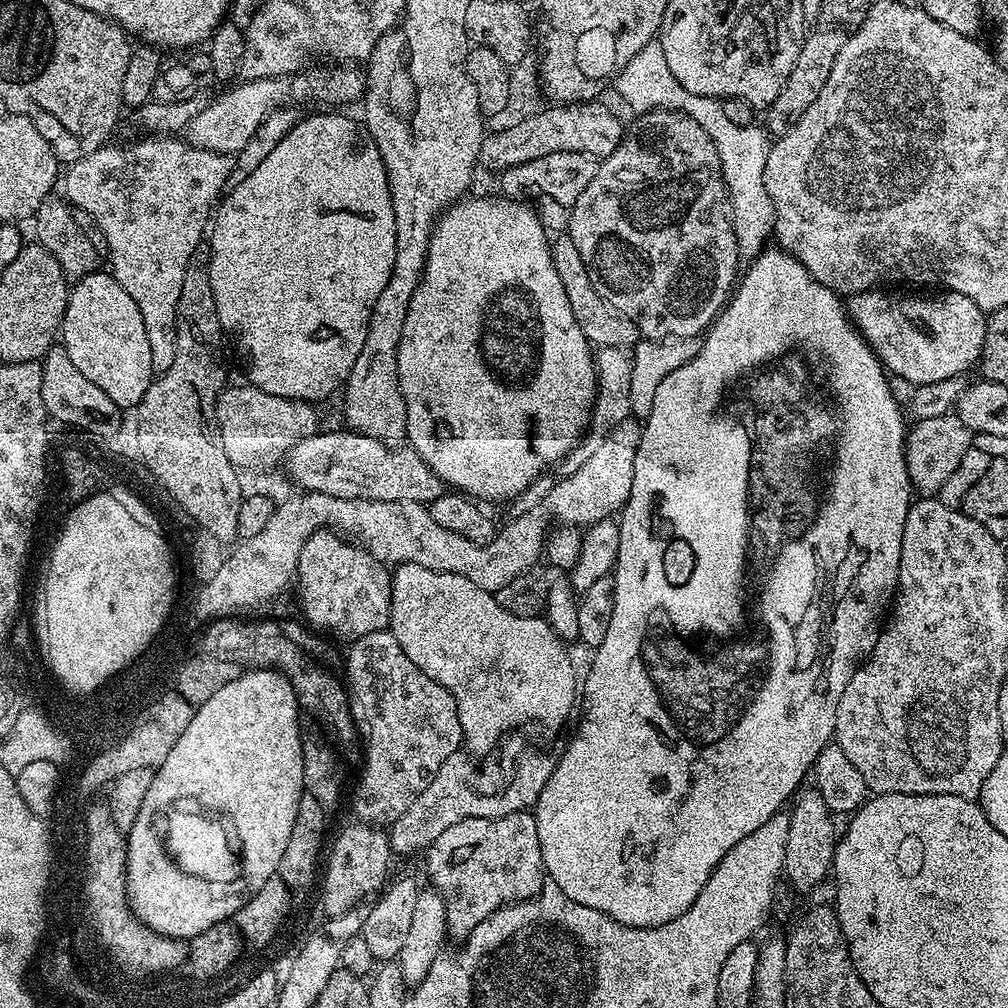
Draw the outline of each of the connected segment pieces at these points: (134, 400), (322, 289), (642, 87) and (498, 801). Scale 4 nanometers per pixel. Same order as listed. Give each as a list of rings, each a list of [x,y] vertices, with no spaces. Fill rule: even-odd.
[[[97,270],[71,285],[64,311],[62,347],[70,362],[121,410],[135,409],[154,379],[142,314],[138,314],[134,298],[107,271]]]
[[[332,110],[325,112],[328,112],[325,116],[308,116],[305,120],[304,117],[297,119],[295,126],[286,134],[286,138],[282,138],[282,142],[278,142],[278,146],[270,150],[270,155],[258,166],[258,170],[254,170],[254,174],[250,174],[246,182],[231,189],[219,201],[214,212],[214,223],[210,228],[212,249],[208,267],[210,286],[214,290],[218,318],[225,333],[240,332],[240,344],[244,347],[245,354],[248,355],[247,379],[257,388],[266,390],[266,394],[309,402],[321,402],[320,400],[326,399],[336,387],[337,391],[347,381],[354,362],[358,362],[362,342],[366,342],[374,302],[378,302],[378,294],[382,294],[382,290],[386,290],[386,282],[390,282],[396,253],[394,206],[388,185],[388,171],[382,162],[382,154],[378,146],[357,121],[356,125],[348,116],[335,116],[332,113],[335,111]]]
[[[659,42],[648,44],[641,52],[634,54],[630,62],[626,62],[626,66],[614,81],[614,88],[620,91],[621,98],[636,111],[636,114],[657,110],[681,112],[684,116],[694,118],[694,122],[702,126],[710,142],[714,142],[714,150],[718,154],[720,173],[724,176],[724,186],[728,190],[732,229],[741,257],[759,256],[769,243],[776,227],[774,202],[766,192],[764,177],[770,147],[765,129],[753,125],[738,126],[737,123],[730,122],[721,101],[715,96],[690,94],[690,90],[683,88],[678,78],[670,74],[670,66],[666,66],[666,54]]]
[[[509,734],[500,741],[498,750],[485,755],[481,764],[475,764],[467,751],[461,750],[450,754],[438,774],[414,798],[410,810],[402,814],[387,829],[389,846],[399,856],[412,856],[415,852],[423,853],[432,845],[438,834],[450,830],[454,822],[466,818],[502,818],[506,814],[527,812],[535,809],[542,794],[542,786],[550,778],[556,760],[548,752],[539,752],[524,734]],[[472,759],[472,760],[471,760]]]

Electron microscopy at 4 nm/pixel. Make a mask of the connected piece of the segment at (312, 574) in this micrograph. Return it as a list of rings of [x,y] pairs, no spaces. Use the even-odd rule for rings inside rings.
[[[327,530],[315,532],[302,546],[294,576],[298,584],[300,580],[303,619],[313,629],[324,634],[333,632],[345,642],[351,642],[365,634],[383,632],[389,627],[392,601],[389,569],[365,548],[345,540],[343,536]]]

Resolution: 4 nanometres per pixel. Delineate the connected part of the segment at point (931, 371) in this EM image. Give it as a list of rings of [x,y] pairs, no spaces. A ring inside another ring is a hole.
[[[947,290],[937,291],[937,296],[899,296],[896,292],[858,292],[846,300],[856,329],[893,377],[909,384],[929,384],[964,376],[977,367],[988,325],[978,305],[966,294]]]

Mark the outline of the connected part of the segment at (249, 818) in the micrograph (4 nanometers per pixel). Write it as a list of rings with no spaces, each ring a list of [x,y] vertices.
[[[271,668],[241,671],[240,676],[234,678],[234,682],[226,682],[222,690],[210,694],[210,698],[206,698],[206,702],[199,704],[193,711],[186,730],[182,730],[182,738],[178,738],[173,750],[154,774],[140,808],[131,817],[132,829],[126,832],[125,882],[128,905],[140,922],[150,930],[174,939],[192,939],[215,924],[231,921],[258,889],[279,873],[282,854],[286,850],[286,841],[290,839],[290,826],[294,826],[294,814],[298,814],[298,802],[306,794],[302,774],[304,736],[302,731],[300,732],[300,720],[302,721],[302,709],[296,703],[296,695],[290,682],[281,672],[273,672]]]

